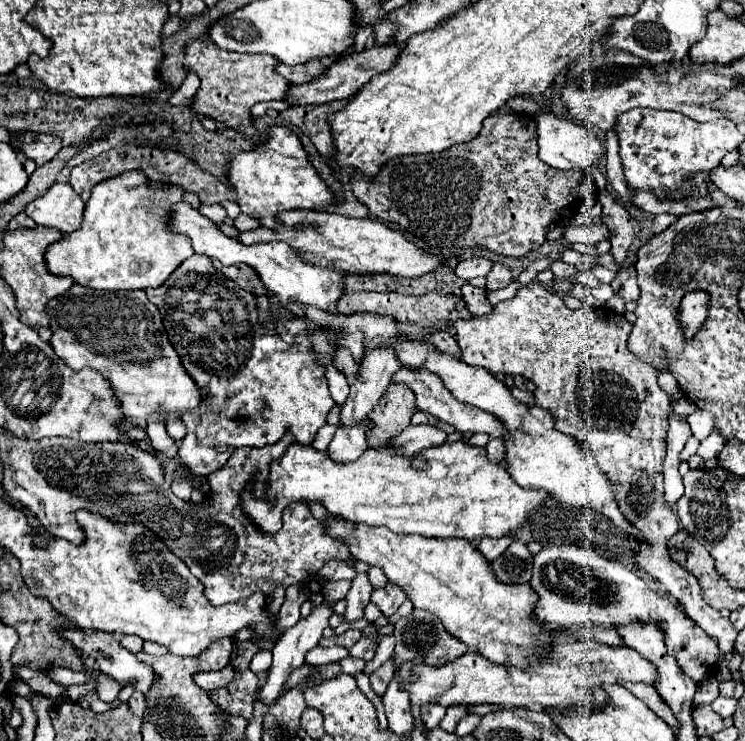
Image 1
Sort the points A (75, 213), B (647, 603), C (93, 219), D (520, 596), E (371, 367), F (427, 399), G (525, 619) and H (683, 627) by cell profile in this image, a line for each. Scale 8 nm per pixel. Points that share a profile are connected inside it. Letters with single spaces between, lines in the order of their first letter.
A
B H
C
D G
E
F

